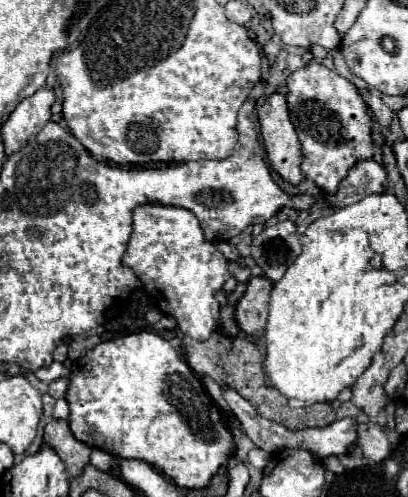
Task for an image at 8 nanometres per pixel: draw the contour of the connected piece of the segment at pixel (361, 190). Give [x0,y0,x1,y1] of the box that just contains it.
[324,160,388,208]

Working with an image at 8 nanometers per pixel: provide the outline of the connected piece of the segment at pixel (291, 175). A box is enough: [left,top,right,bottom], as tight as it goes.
[258,92,302,184]

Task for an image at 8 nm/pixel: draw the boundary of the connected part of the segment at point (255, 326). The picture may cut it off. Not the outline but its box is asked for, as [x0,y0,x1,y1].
[236,276,272,338]

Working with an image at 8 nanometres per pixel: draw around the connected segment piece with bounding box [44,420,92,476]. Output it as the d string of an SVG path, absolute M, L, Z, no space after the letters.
M50 420L44 428L44 444L52 448L60 460L66 464L66 470L70 476L80 476L82 468L90 462L92 448L78 442L66 420Z

